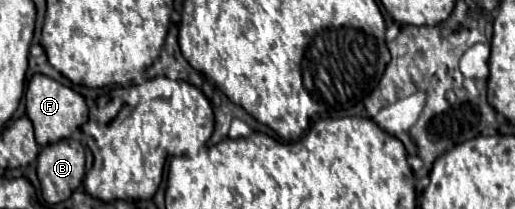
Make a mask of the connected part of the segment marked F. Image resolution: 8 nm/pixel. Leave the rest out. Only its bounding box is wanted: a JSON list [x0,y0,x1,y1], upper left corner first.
[25,73,87,147]

